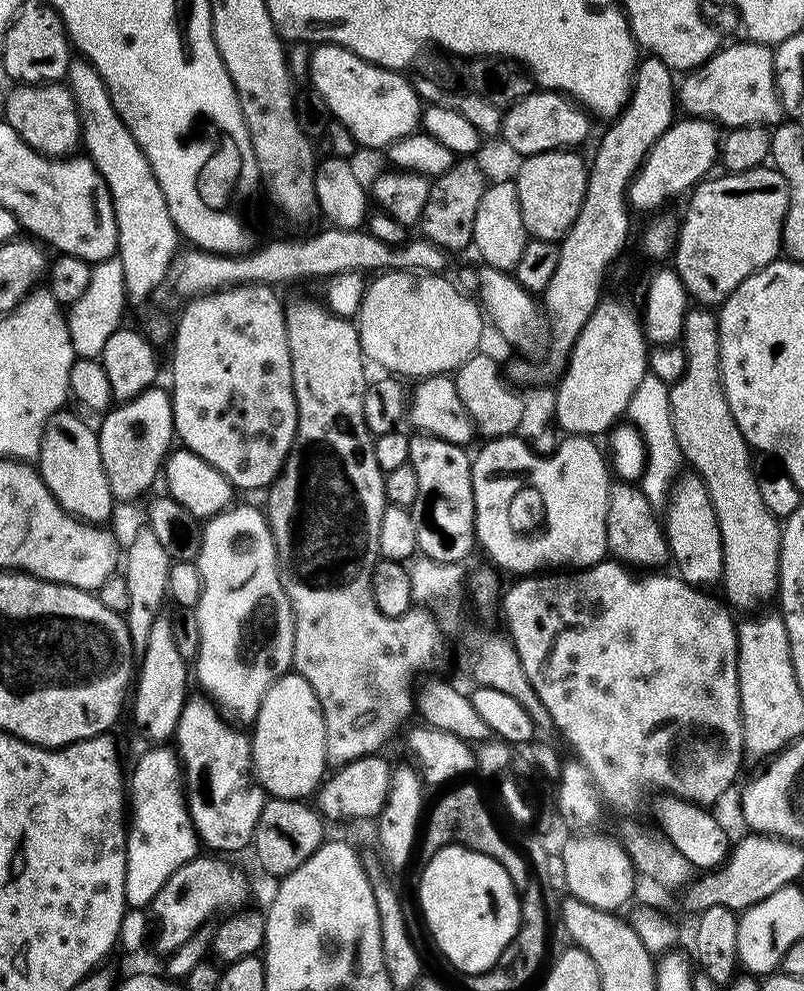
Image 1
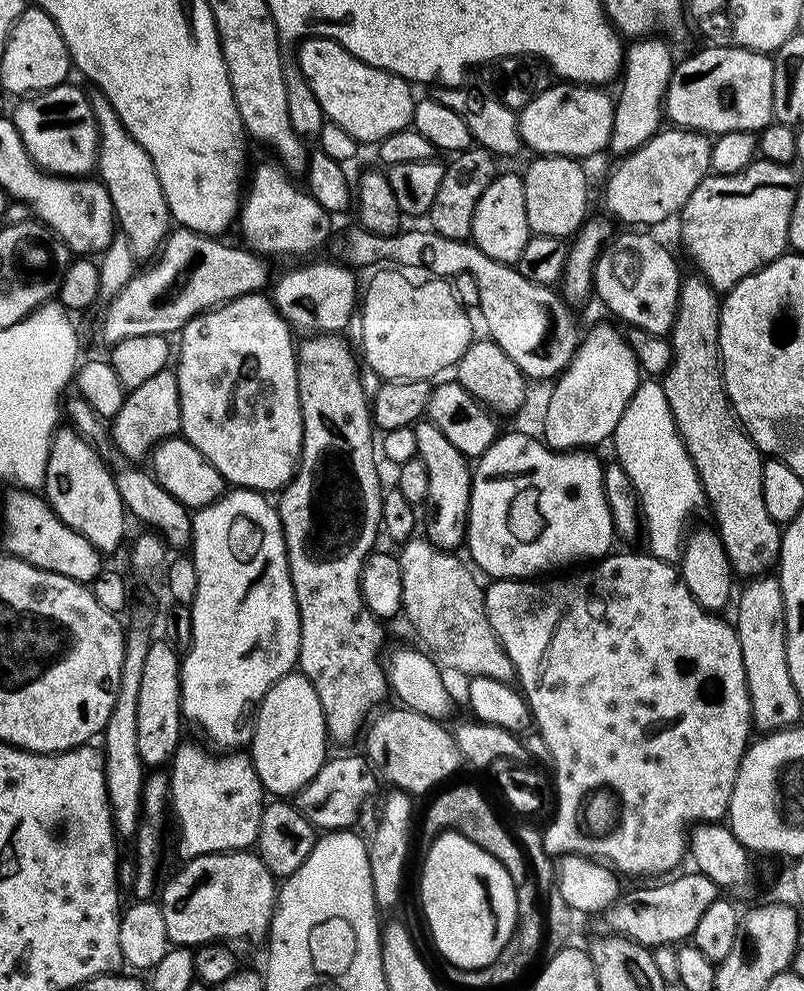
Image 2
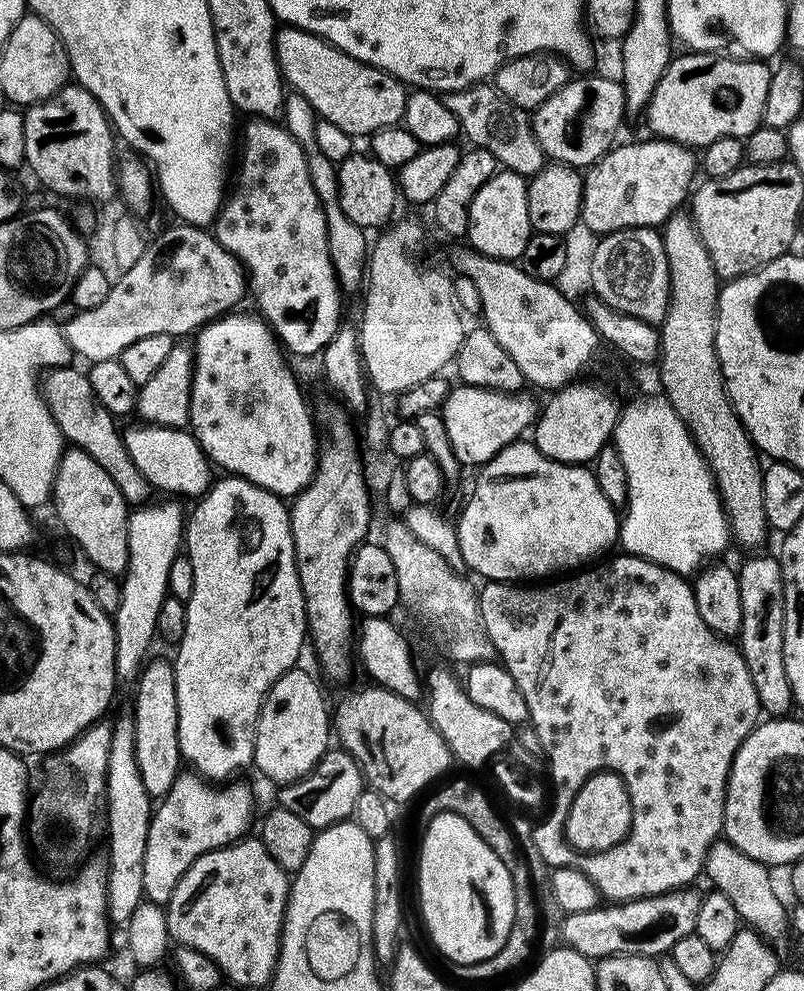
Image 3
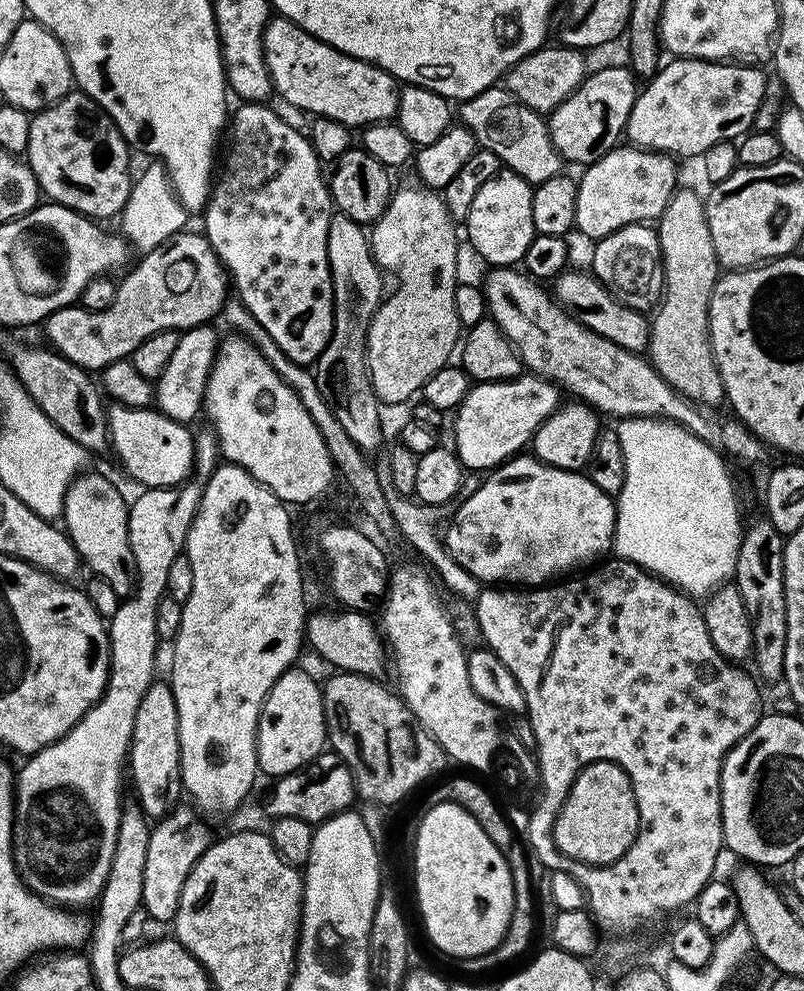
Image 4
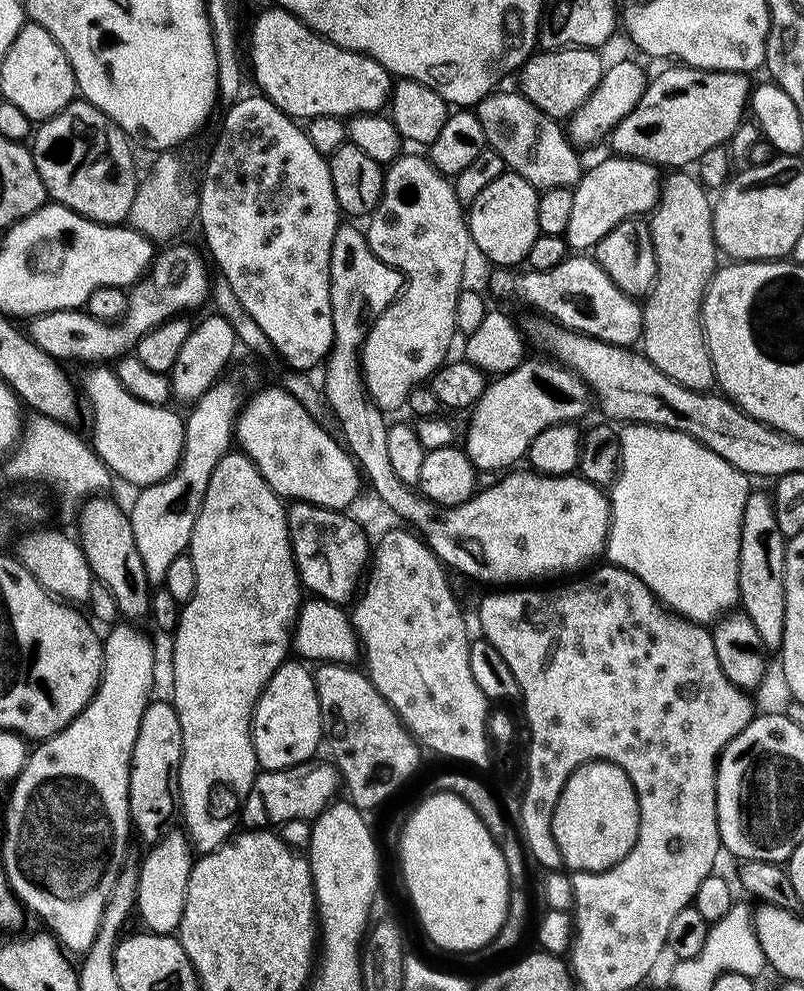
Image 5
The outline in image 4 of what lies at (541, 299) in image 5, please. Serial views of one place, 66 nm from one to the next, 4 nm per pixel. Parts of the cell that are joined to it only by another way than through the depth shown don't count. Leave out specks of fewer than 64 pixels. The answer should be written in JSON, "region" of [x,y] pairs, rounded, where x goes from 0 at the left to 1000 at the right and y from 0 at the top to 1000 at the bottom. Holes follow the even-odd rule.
{"region":[[[711,273],[698,274],[685,288],[684,295],[692,306],[710,317],[720,327],[739,333],[739,337],[749,337],[749,341],[759,341],[759,345],[774,349],[774,353],[800,356],[806,350],[807,320],[765,303],[756,295],[755,289],[748,287],[730,273],[726,273],[728,275]]]}

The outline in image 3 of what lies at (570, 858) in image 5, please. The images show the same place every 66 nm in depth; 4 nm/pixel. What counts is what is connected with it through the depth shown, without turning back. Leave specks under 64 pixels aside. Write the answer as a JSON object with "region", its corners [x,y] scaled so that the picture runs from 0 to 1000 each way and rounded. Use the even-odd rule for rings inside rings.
{"region":[[[751,776],[726,787],[715,802],[701,835],[703,847],[718,859],[729,862],[756,859],[780,847],[786,836],[786,823],[786,810],[776,787],[766,779]]]}

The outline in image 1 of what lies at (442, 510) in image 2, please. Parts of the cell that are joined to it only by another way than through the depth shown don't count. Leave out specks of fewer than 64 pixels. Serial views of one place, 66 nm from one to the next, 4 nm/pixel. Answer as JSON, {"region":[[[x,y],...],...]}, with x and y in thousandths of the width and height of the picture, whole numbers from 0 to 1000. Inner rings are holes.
{"region":[[[512,438],[509,439],[507,445],[510,446],[507,467],[515,470],[515,478],[520,478],[520,503],[515,503],[510,514],[515,523],[515,535],[520,539],[520,554],[534,565],[556,569],[577,567],[586,559],[587,553],[593,552],[587,464],[577,457],[581,455],[573,449],[561,448],[544,440]]]}

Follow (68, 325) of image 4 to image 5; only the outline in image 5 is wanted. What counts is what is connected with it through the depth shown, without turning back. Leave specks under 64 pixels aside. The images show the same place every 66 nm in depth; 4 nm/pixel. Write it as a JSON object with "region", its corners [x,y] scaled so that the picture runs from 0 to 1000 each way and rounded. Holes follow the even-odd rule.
{"region":[[[215,245],[213,248],[215,250],[209,250],[204,255],[195,257],[193,261],[189,263],[189,269],[184,271],[183,274],[179,275],[179,279],[172,284],[170,287],[165,287],[162,294],[159,295],[159,311],[154,314],[154,318],[149,320],[147,325],[136,325],[132,323],[118,323],[116,319],[111,319],[108,314],[104,313],[91,313],[88,311],[83,311],[82,313],[67,313],[66,315],[58,315],[57,317],[52,317],[51,319],[41,319],[39,322],[34,324],[32,334],[35,339],[40,342],[42,346],[47,348],[52,353],[57,353],[57,357],[62,357],[70,363],[76,365],[86,365],[85,363],[119,363],[114,365],[139,365],[146,361],[163,356],[165,352],[169,350],[169,346],[177,341],[177,337],[182,337],[188,333],[192,329],[197,329],[201,325],[206,325],[211,322],[213,319],[221,319],[225,317],[238,316],[238,311],[244,311],[249,306],[257,304],[261,299],[261,277],[259,279],[259,270],[260,267],[256,265],[255,259],[243,254],[241,251],[238,250],[234,246],[219,246]]]}

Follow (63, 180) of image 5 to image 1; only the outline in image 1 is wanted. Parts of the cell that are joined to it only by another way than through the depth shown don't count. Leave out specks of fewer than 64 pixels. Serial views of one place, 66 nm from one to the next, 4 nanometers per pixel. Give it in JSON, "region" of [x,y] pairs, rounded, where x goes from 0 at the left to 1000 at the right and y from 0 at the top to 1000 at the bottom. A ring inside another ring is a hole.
{"region":[[[78,84],[25,85],[10,93],[7,107],[2,110],[4,120],[37,146],[44,153],[66,159],[80,159],[102,141],[100,112],[90,92]]]}

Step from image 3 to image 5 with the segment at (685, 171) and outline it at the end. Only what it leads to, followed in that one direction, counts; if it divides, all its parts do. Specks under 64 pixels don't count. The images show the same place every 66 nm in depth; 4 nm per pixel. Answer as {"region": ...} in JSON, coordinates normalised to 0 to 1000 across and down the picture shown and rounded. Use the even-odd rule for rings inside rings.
{"region":[[[757,158],[741,164],[734,172],[728,171],[713,189],[713,209],[700,236],[710,253],[729,254],[738,251],[766,227],[776,222],[805,217],[816,209],[823,185],[817,166],[803,164],[801,161],[787,161],[785,158]]]}

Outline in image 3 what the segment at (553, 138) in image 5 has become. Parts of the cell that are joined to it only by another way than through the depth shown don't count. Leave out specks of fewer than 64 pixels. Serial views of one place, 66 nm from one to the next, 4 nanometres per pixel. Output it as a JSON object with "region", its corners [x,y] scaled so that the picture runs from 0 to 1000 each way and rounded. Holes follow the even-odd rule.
{"region":[[[616,88],[607,90],[592,101],[592,113],[567,113],[572,124],[572,132],[580,138],[582,145],[609,151],[614,155],[618,166],[626,168],[631,173],[642,174],[653,180],[660,180],[677,171],[679,158],[669,139],[662,130],[658,114],[650,109],[639,107]]]}

